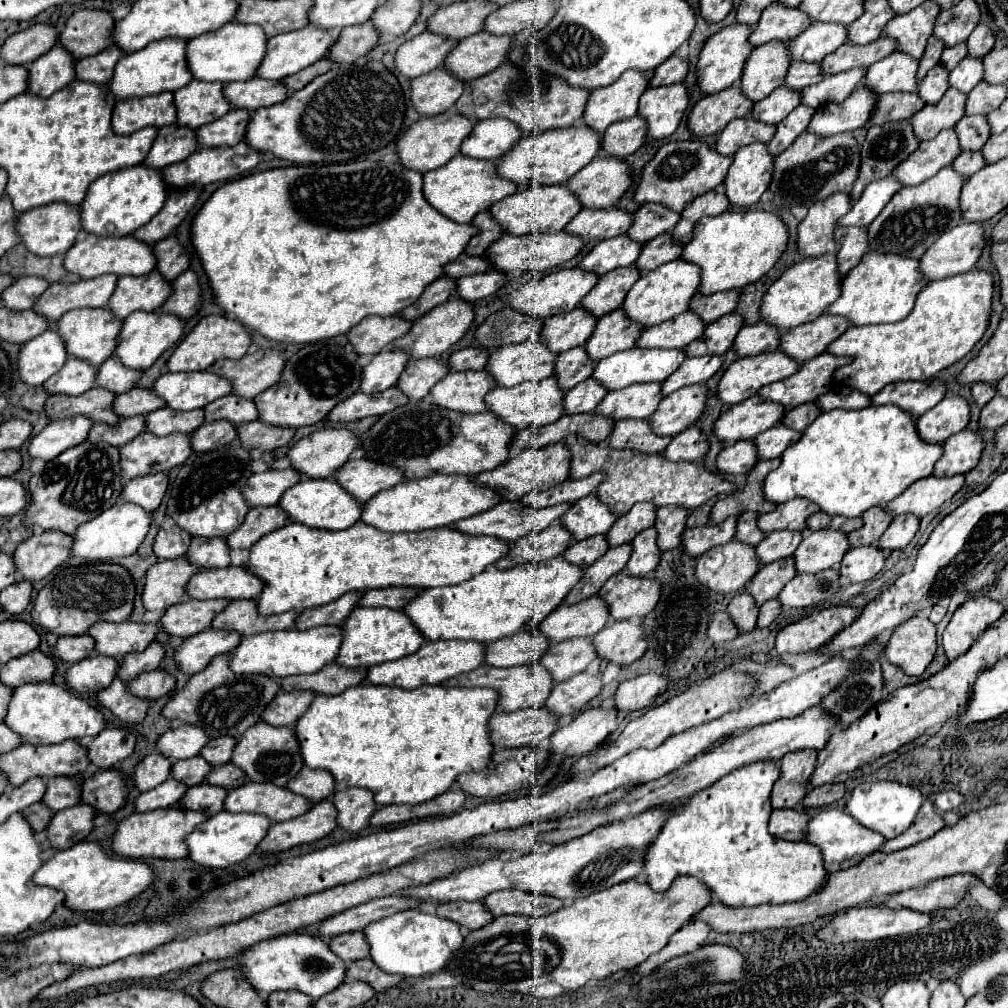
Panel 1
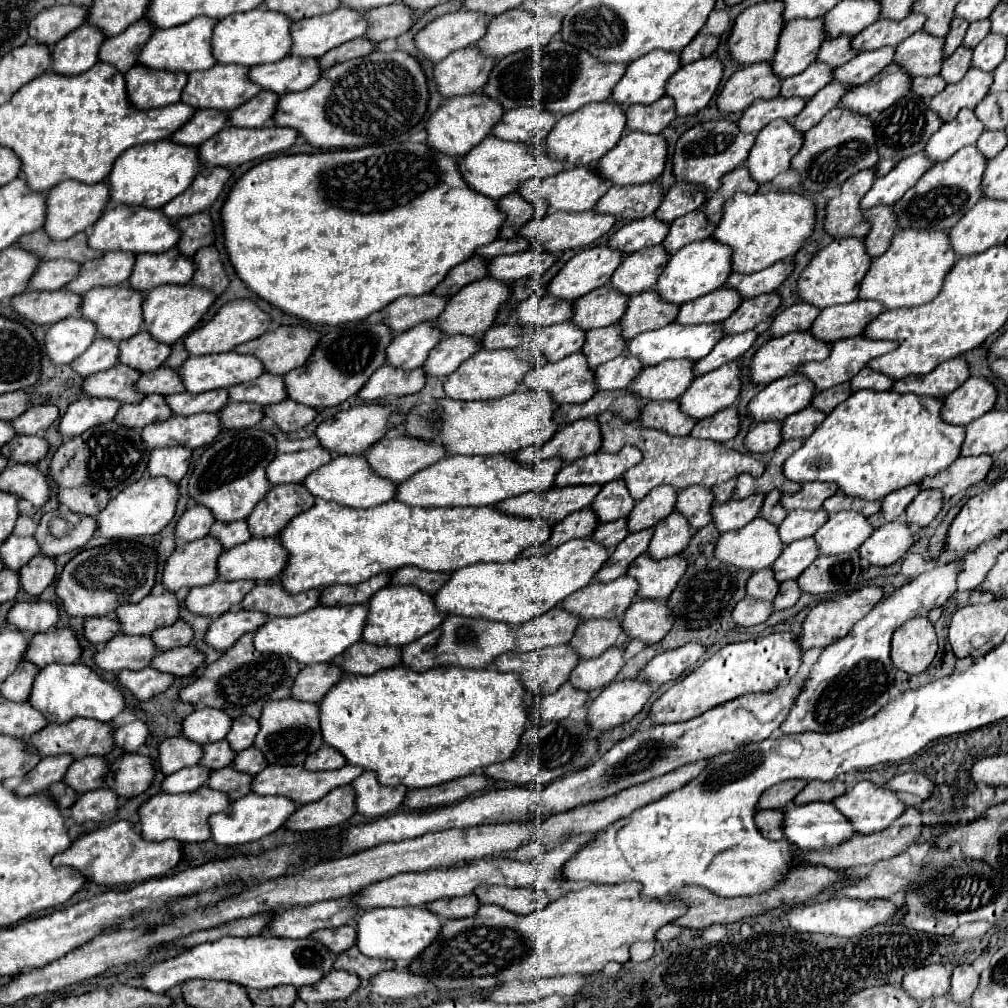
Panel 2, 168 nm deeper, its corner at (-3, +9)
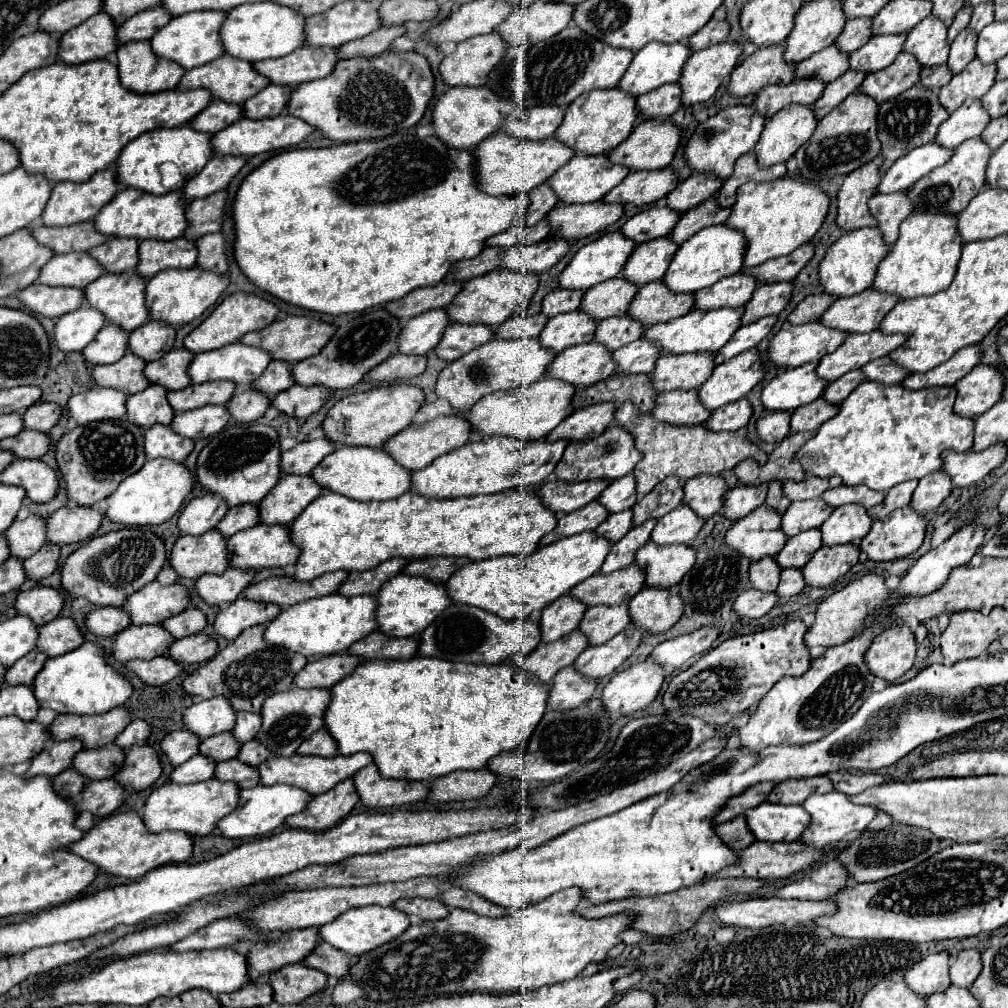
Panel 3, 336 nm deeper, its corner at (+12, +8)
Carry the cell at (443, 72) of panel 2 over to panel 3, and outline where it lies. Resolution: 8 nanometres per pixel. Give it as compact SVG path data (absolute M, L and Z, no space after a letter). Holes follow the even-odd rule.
M478 35L458 43L456 51L446 55L440 63L444 83L454 85L486 85L490 71L504 59L510 45L498 35Z

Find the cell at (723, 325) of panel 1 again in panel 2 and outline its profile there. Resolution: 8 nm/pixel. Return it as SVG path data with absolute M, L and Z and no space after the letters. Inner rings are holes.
M775 292L771 294L761 294L749 300L743 300L739 304L739 308L721 322L723 326L723 334L739 334L739 332L747 332L757 328L765 318L769 318L773 314L773 310L779 306L779 296Z

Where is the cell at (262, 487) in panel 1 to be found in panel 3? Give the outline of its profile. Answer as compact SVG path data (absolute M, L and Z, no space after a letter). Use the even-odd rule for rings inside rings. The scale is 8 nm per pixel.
M326 437L298 443L290 451L282 453L282 471L284 473L296 473L296 475L310 475L312 469L326 455L330 455L336 447L338 445L334 441L328 441Z

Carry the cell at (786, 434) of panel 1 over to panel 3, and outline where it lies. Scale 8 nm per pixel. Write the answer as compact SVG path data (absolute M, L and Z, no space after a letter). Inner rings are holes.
M824 397L802 405L792 415L792 433L796 431L816 431L822 423L832 419L838 411L838 405L828 403Z

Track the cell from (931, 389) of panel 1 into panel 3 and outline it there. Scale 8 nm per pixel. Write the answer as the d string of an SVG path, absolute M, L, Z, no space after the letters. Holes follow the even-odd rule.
M970 345L966 349L956 351L952 359L934 367L932 371L910 375L908 379L902 381L902 385L908 389L924 389L932 385L954 385L964 375L968 375L980 363L980 359L982 359L982 349L978 345Z

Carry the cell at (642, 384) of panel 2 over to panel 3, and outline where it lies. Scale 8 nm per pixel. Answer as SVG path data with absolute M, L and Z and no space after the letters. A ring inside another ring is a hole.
M714 351L696 353L662 353L652 373L652 383L658 393L674 389L698 389L714 371Z

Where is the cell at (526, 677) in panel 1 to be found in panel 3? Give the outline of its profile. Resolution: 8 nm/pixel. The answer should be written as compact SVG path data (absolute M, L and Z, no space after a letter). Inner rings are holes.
M572 631L558 641L540 643L530 655L512 655L510 661L530 673L540 681L550 683L552 677L566 665L572 665L578 655L588 647L588 637L582 631Z

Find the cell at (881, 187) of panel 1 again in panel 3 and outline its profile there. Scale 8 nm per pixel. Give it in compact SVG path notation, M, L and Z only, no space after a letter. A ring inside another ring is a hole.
M938 143L916 147L916 151L910 151L908 155L904 155L904 159L898 159L894 167L888 169L888 173L882 177L878 193L894 193L910 189L918 179L928 175L932 169L950 161L952 155L954 149L946 149Z

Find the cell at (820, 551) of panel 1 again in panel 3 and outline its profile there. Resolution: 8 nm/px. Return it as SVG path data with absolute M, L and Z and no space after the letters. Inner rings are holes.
M850 503L844 507L836 507L820 529L824 545L838 545L838 543L852 543L864 539L870 527L872 527L872 517L868 515L868 511L862 505Z

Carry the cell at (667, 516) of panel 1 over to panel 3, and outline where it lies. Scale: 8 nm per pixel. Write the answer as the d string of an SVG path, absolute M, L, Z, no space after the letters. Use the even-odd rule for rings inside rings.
M700 475L692 477L684 485L684 503L694 507L694 511L708 519L720 511L724 505L724 495L728 491L726 479L720 475Z

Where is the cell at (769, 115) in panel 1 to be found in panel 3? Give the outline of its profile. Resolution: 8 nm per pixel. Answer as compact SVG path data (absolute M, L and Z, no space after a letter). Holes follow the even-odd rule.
M826 47L822 51L818 51L816 55L804 59L802 63L798 63L798 69L796 69L796 79L806 79L806 77L820 77L824 79L826 83L838 79L840 75L844 75L850 65L848 65L848 59L850 59L850 53L842 51L840 47Z

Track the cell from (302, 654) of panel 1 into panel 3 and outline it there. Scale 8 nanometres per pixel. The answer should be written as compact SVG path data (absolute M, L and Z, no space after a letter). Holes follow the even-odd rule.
M340 593L314 597L304 603L296 603L284 609L264 633L264 639L272 645L288 647L290 651L302 653L308 659L326 657L332 653L346 651L352 643L364 639L372 631L376 631L376 595L356 595L346 597Z

